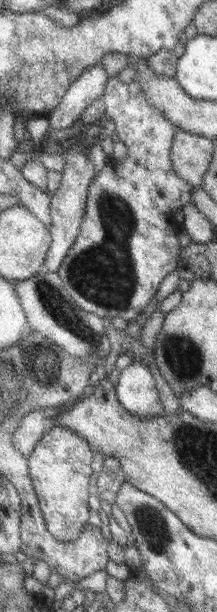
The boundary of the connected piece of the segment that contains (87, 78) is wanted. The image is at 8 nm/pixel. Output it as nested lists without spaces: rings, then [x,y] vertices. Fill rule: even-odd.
[[[100,62],[82,71],[66,88],[58,105],[47,114],[48,129],[68,130],[80,118],[80,113],[103,94],[108,78]]]

